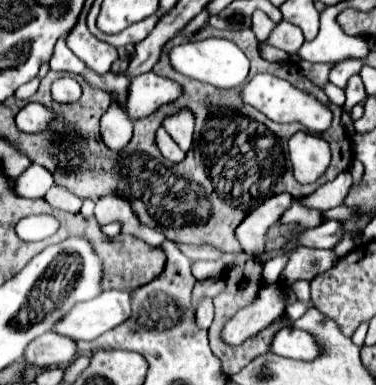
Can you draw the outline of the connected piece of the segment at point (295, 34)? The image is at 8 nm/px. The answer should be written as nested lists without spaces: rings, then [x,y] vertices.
[[[282,20],[282,22],[278,22],[276,28],[270,32],[266,44],[284,50],[284,52],[288,52],[290,56],[298,56],[298,50],[300,50],[300,46],[304,44],[304,34],[302,34],[302,30],[300,30],[298,26],[294,26],[294,24]]]

